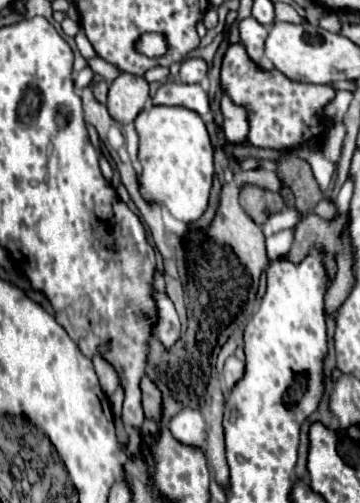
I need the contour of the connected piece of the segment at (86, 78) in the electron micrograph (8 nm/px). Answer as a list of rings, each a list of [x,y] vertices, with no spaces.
[[[87,66],[87,68],[83,68],[79,74],[75,74],[73,84],[75,84],[75,88],[77,88],[77,90],[83,90],[85,86],[89,86],[89,84],[91,84],[91,78],[93,78],[93,70]]]

